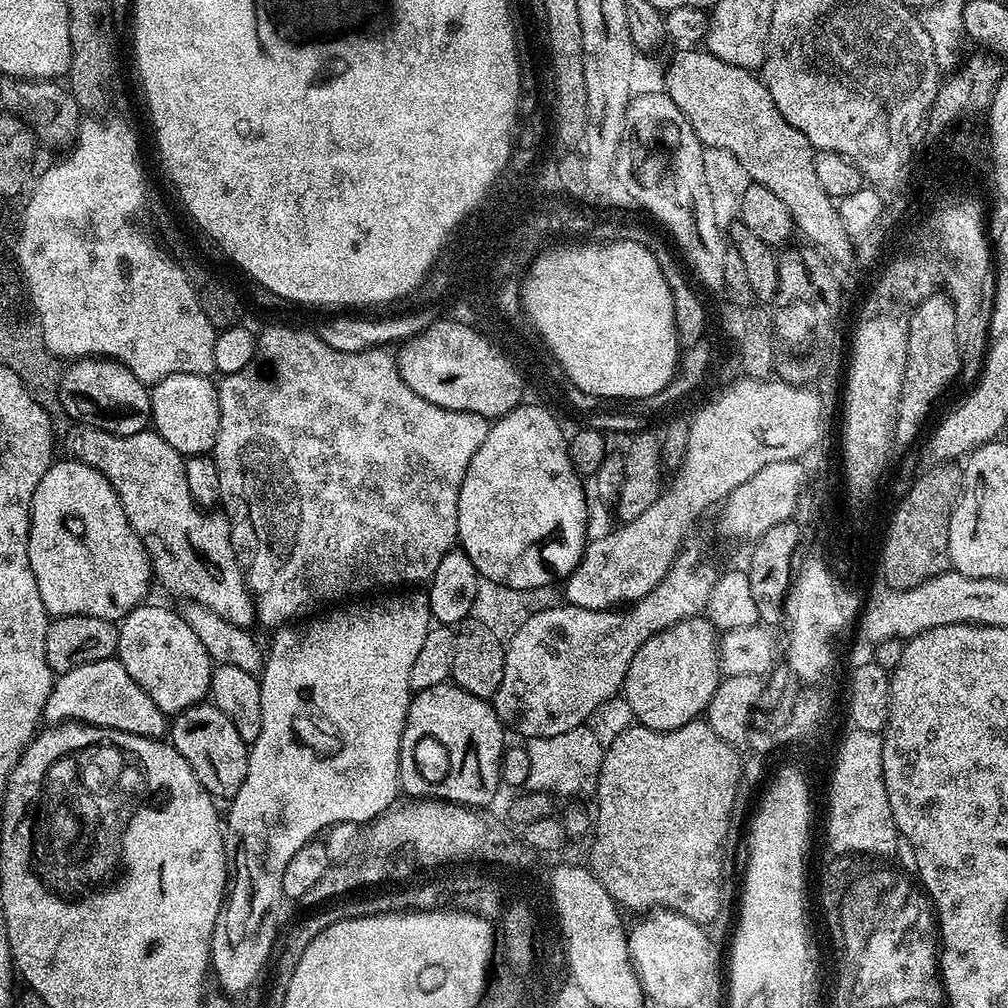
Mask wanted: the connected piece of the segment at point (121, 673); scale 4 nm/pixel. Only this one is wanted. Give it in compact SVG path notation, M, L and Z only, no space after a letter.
M115 658L86 662L86 666L78 666L69 672L59 673L55 677L50 690L50 698L46 698L43 719L49 725L69 722L93 724L99 728L122 730L126 734L138 734L139 736L151 736L153 738L163 737L166 732L164 712L158 710L158 706L154 706L150 694L146 694L146 690L142 690L142 686L138 686L138 682L134 682L134 678L130 678L130 674L126 674L126 666L122 666L120 661Z

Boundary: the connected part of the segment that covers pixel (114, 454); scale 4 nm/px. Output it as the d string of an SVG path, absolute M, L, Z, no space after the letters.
M73 428L76 429L72 432L71 455L83 464L99 470L118 494L122 510L126 510L126 518L134 534L138 534L142 546L152 560L155 583L160 583L170 595L181 596L181 601L201 604L206 606L206 610L214 610L214 614L226 618L226 622L238 628L251 629L257 623L256 601L248 591L244 571L236 560L228 517L223 511L205 510L193 502L190 490L186 486L185 457L181 456L178 450L174 450L174 446L170 446L170 442L166 442L166 438L159 436L155 430L145 430L129 436L115 436L101 428Z

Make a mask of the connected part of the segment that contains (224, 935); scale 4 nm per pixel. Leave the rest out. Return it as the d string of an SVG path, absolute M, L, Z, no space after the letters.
M408 590L405 592L408 592L405 596L384 594L381 595L384 596L381 600L368 598L363 602L348 602L343 606L336 606L325 611L328 612L325 616L317 615L312 618L317 618L317 620L309 619L304 622L309 622L309 624L304 624L301 628L281 626L271 633L272 649L270 647L267 649L264 666L258 676L260 693L262 694L262 702L260 703L262 706L262 730L258 734L258 738L249 747L246 778L242 782L238 794L234 794L227 805L227 808L229 807L228 816L226 812L226 832L231 843L232 840L236 843L236 853L233 851L230 856L230 879L224 904L220 907L220 913L218 914L218 922L214 926L212 959L210 961L211 971L214 976L216 972L216 980L225 988L225 990L223 989L225 993L243 994L252 983L261 979L260 971L267 964L269 967L270 957L278 944L276 927L280 924L280 903L285 903L286 900L282 890L282 874L286 874L286 866L290 866L290 858L294 858L294 854L298 854L298 850L302 850L302 846L313 843L319 837L316 835L320 831L321 835L334 824L354 822L364 826L375 821L376 817L381 816L390 805L395 804L401 795L400 743L406 726L408 707L414 695L410 686L410 666L414 666L414 658L418 658L418 650L422 650L422 642L426 642L426 634L434 624L427 591Z

